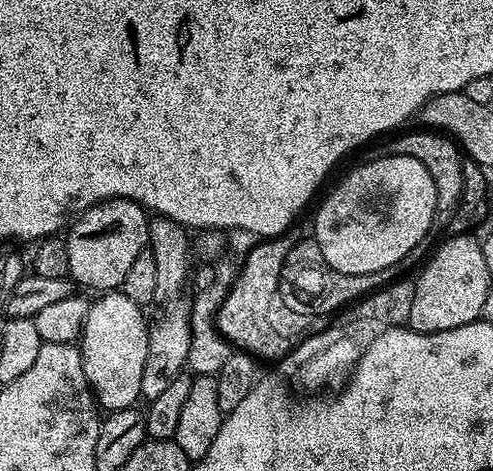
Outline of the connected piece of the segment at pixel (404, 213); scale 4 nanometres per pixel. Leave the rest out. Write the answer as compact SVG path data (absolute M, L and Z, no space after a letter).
M379 156L369 158L366 164L361 164L358 168L353 168L333 189L329 192L329 197L321 204L321 209L317 212L317 217L313 220L312 239L316 240L319 250L323 250L323 258L327 258L327 266L331 266L339 274L375 274L375 270L387 270L387 266L395 266L415 246L424 236L430 235L433 219L437 213L437 199L435 198L435 182L431 182L431 174L427 174L427 166L419 162L419 158L410 156Z

